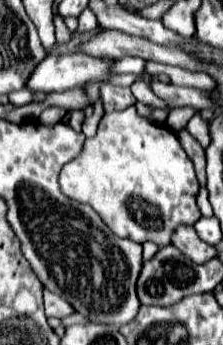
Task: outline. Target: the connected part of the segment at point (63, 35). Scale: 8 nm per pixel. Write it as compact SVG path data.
M55 16L53 20L55 26L55 37L57 44L66 44L71 40L71 33L65 25L64 18Z

